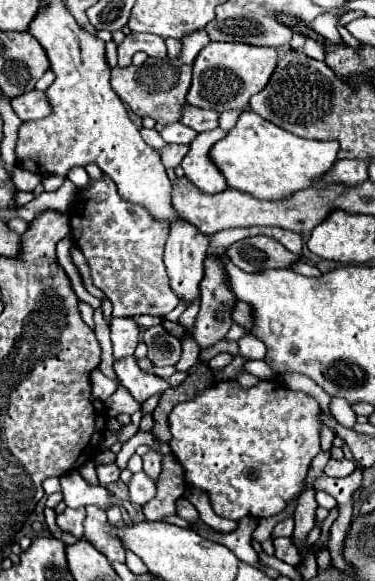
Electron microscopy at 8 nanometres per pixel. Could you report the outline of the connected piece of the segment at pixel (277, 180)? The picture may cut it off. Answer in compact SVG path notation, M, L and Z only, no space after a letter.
M245 111L229 135L213 145L211 157L219 165L229 187L251 193L257 199L277 201L309 189L317 179L323 179L337 163L337 151L337 141L303 139L265 121L255 111Z

